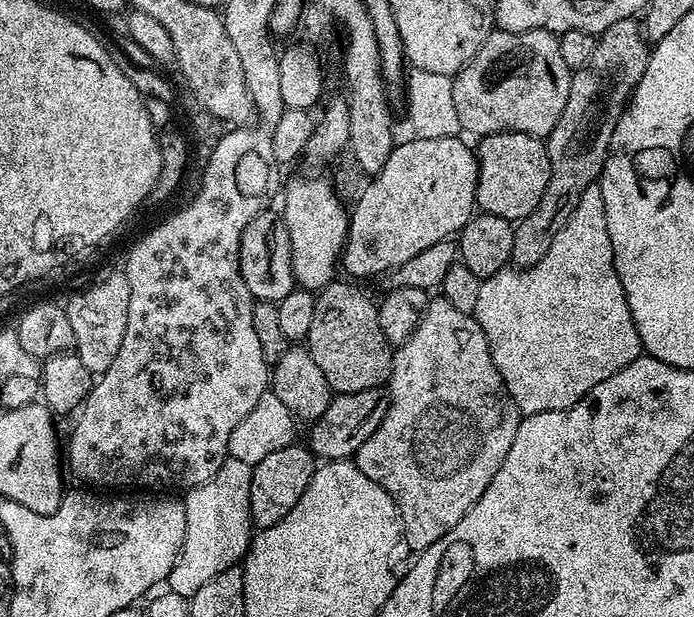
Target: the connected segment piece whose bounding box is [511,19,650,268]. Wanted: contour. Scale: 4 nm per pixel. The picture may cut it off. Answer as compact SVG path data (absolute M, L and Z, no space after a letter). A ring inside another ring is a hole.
M635 19L619 20L605 32L599 33L594 58L590 58L582 70L572 73L570 98L566 98L566 106L562 106L562 114L546 138L550 182L538 206L534 206L534 210L514 227L511 263L515 267L529 268L542 262L542 254L546 254L546 250L550 250L550 242L554 242L554 234L558 234L558 230L566 226L566 218L574 214L574 206L578 206L582 190L599 181L614 126L642 74L646 74L649 55L650 48L642 39L641 25Z

